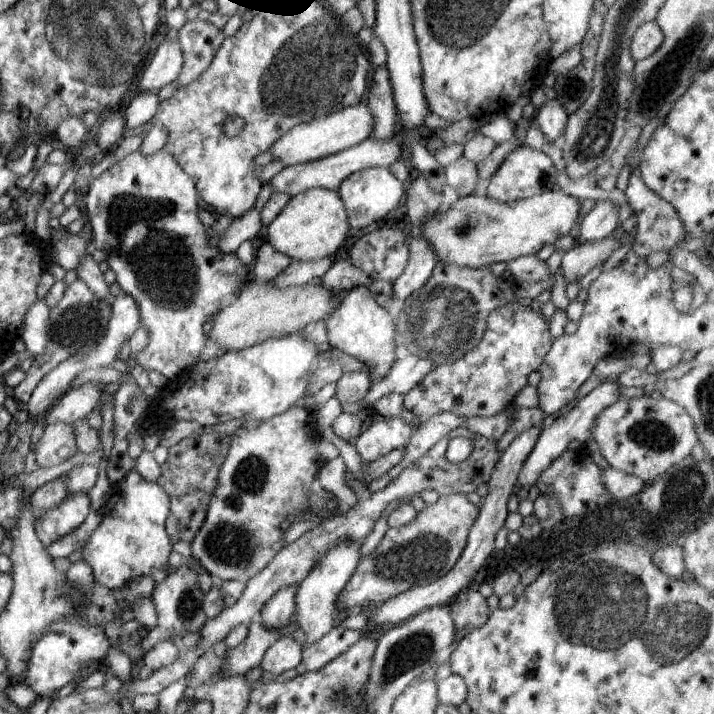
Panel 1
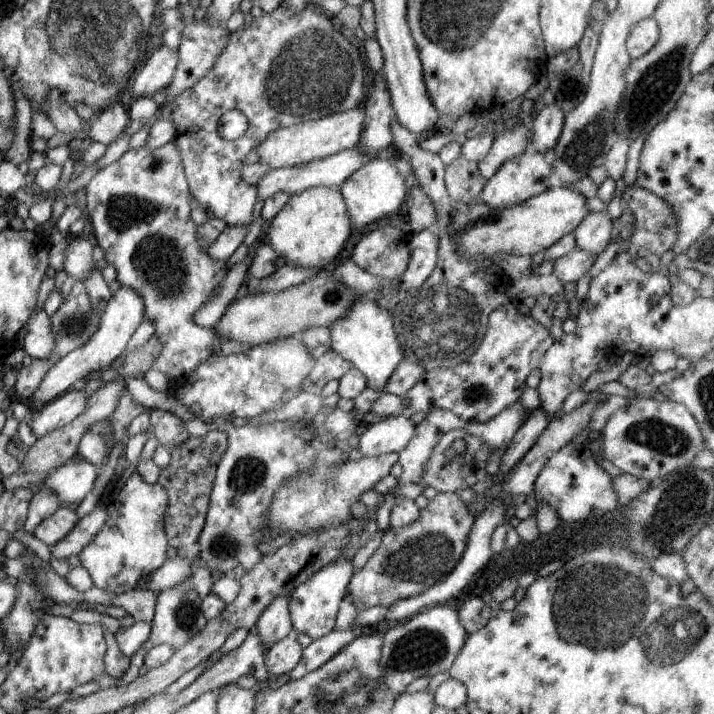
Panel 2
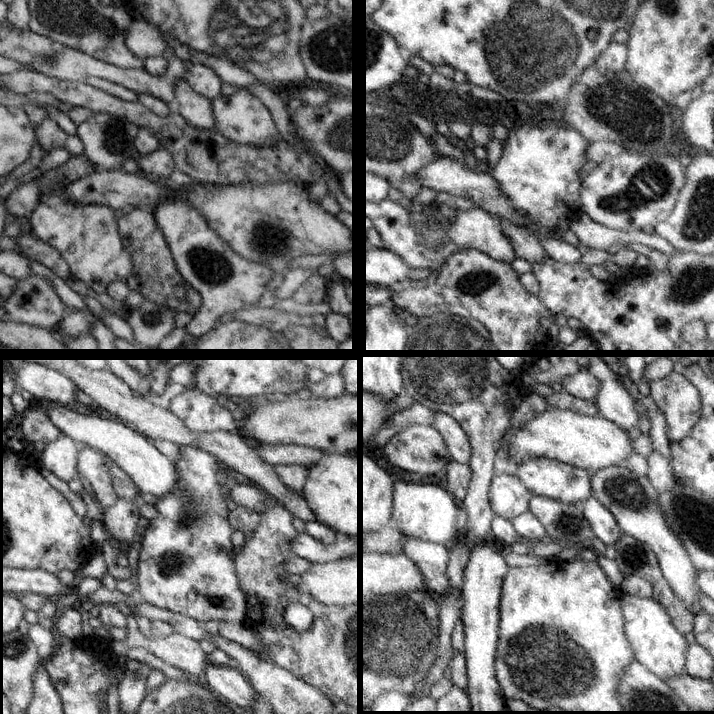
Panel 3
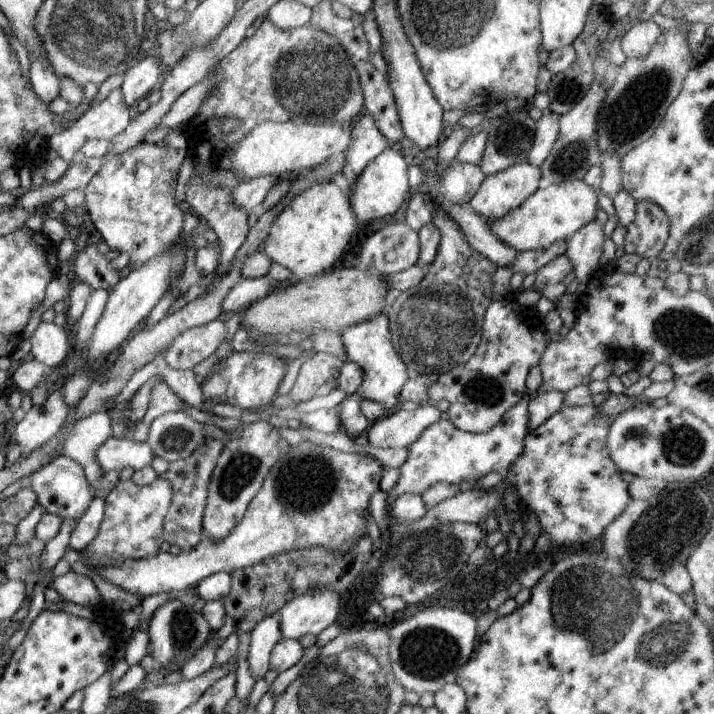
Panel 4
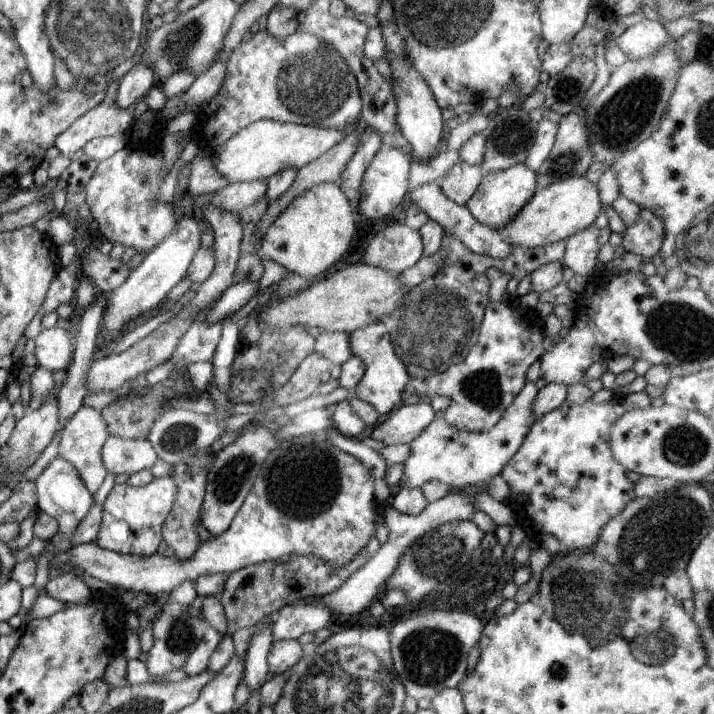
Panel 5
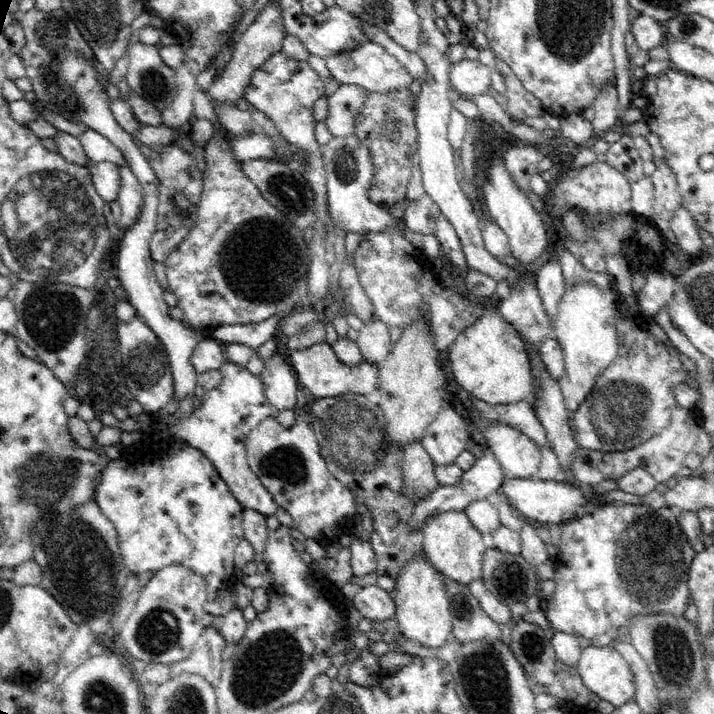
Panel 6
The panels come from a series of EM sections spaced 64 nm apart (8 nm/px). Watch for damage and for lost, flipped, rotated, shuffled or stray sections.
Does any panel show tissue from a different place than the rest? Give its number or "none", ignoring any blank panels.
none

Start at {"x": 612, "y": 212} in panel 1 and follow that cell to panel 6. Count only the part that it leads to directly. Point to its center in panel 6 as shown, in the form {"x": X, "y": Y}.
{"x": 373, "y": 603}

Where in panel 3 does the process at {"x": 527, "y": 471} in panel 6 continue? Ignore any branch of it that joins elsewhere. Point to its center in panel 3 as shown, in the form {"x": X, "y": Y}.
{"x": 425, "y": 511}

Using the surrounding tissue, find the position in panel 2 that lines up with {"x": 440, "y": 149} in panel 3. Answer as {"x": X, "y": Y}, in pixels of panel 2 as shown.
{"x": 483, "y": 531}

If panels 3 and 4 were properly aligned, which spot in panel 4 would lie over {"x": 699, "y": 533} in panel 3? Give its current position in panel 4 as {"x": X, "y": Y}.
{"x": 636, "y": 96}

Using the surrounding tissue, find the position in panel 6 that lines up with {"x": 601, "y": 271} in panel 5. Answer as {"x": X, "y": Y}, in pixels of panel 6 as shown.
{"x": 350, "y": 616}

